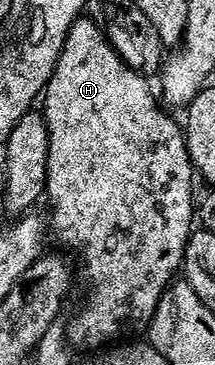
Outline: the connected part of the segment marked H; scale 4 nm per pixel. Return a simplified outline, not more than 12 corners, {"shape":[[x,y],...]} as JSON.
{"shape":[[87,17],[40,110],[49,234],[90,292],[69,346],[149,324],[196,172]]}

